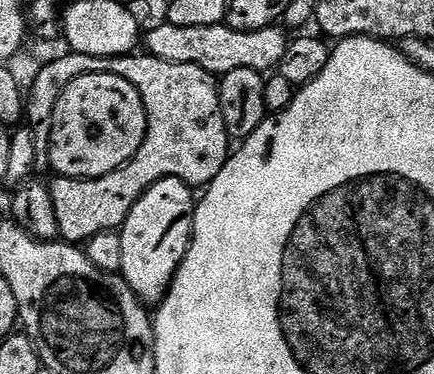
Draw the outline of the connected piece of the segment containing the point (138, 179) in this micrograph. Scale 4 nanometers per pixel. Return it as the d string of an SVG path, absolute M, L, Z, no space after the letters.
M78 52L64 55L43 65L33 85L27 88L27 120L48 125L60 92L72 79L89 72L110 72L137 87L149 116L149 125L138 152L113 173L94 180L58 175L55 182L48 185L53 199L53 216L59 222L62 241L81 246L99 232L120 229L135 202L163 178L170 176L190 186L208 186L219 170L223 170L231 155L231 141L219 106L218 81L212 72L190 64L163 62L148 54L111 58L95 58Z

